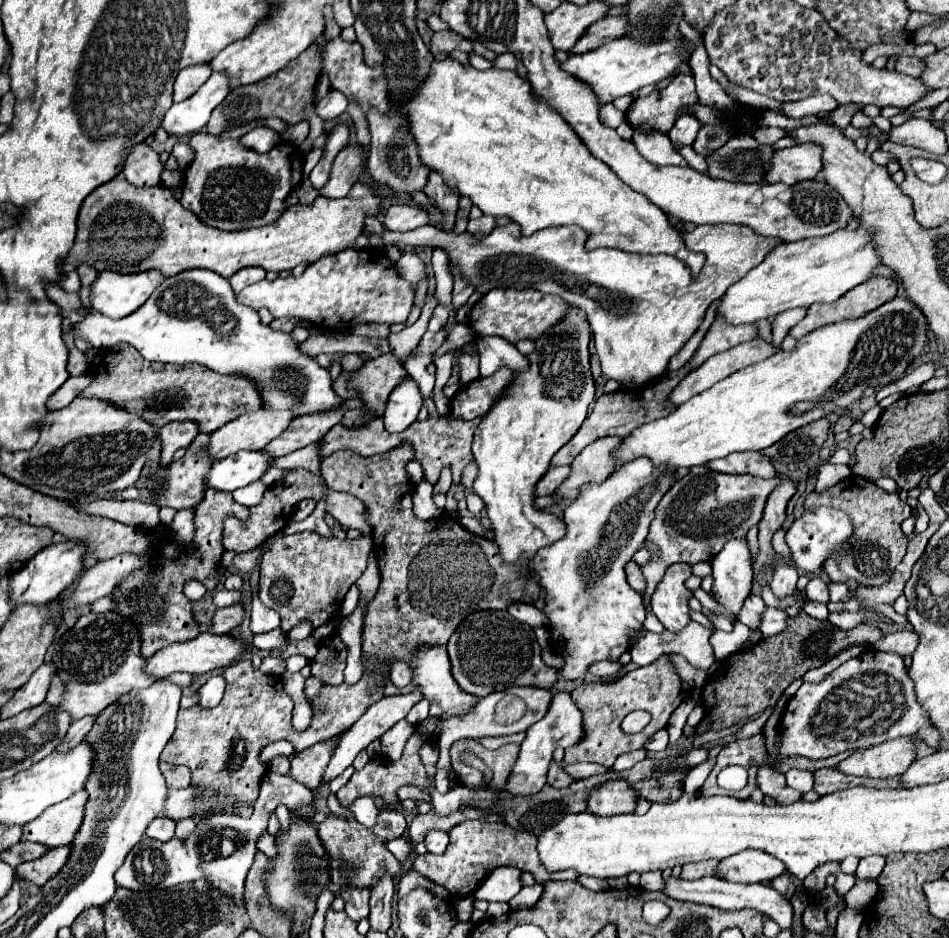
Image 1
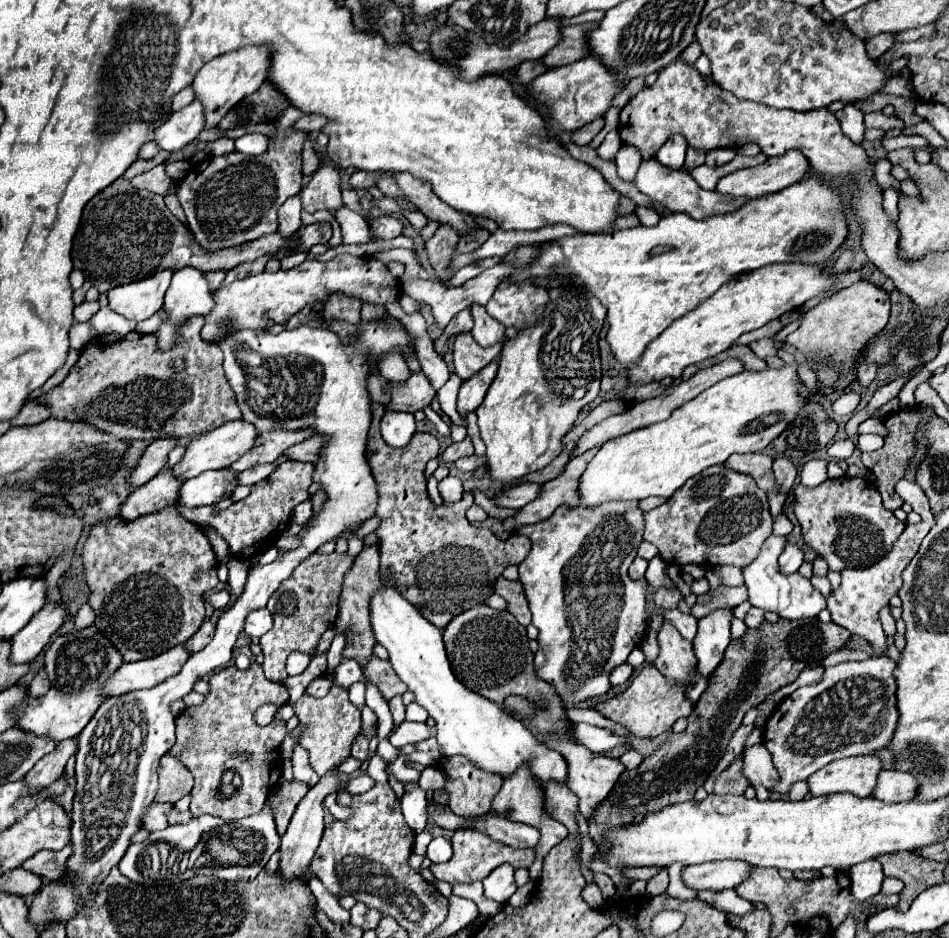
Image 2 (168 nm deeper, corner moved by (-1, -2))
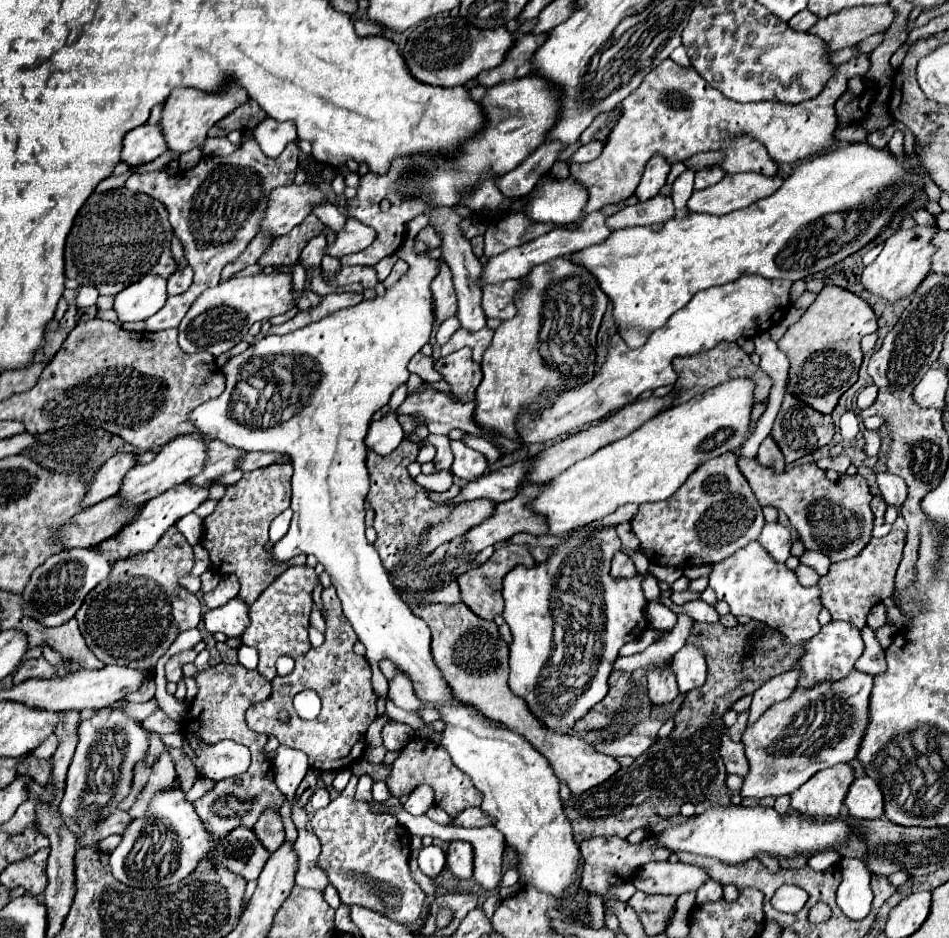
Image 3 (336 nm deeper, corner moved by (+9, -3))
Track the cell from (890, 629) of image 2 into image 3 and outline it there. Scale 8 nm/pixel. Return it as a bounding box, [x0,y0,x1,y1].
[867,602,886,630]

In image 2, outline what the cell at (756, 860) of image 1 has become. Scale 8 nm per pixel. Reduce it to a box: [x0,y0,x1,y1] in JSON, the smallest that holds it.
[682,859,752,889]

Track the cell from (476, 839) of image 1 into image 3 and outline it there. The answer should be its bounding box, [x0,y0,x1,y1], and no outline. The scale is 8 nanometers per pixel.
[448,842,472,878]

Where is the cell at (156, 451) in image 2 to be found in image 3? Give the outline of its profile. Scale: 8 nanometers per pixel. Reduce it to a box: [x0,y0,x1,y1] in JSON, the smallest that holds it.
[82,454,136,508]

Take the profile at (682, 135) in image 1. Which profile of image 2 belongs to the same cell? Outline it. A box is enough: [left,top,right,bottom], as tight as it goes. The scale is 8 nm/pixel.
[656,135,688,169]

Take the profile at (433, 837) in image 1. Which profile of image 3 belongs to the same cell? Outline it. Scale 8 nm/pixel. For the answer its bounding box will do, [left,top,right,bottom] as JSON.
[418,844,446,878]

